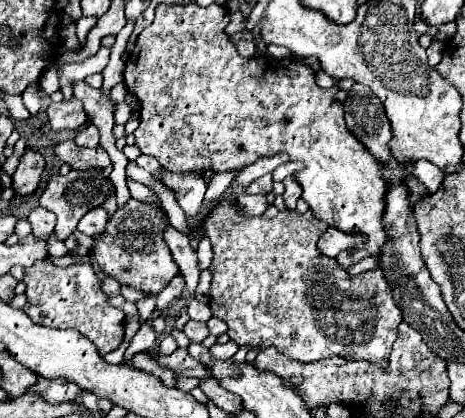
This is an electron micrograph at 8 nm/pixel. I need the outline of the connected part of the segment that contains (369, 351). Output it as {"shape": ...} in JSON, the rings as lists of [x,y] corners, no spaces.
{"shape":[[[219,200],[201,224],[201,232],[211,238],[215,254],[209,268],[213,272],[209,288],[211,312],[229,326],[229,338],[249,350],[275,346],[281,354],[301,362],[345,356],[365,358],[375,366],[387,366],[391,346],[397,340],[397,326],[403,320],[401,310],[391,298],[391,288],[379,268],[351,276],[335,258],[321,256],[317,240],[325,230],[327,224],[315,218],[311,210],[305,214],[297,210],[281,212],[271,204],[261,216],[243,218],[235,208],[235,200]]]}

